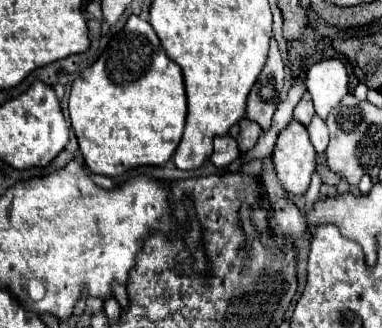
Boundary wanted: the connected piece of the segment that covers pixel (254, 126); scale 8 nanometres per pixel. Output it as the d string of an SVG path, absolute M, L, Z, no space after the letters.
M244 117L240 121L240 135L238 135L238 147L240 147L240 151L246 153L248 149L252 149L256 145L260 133L262 133L262 127L258 123L254 123L254 121L250 121L250 119Z

